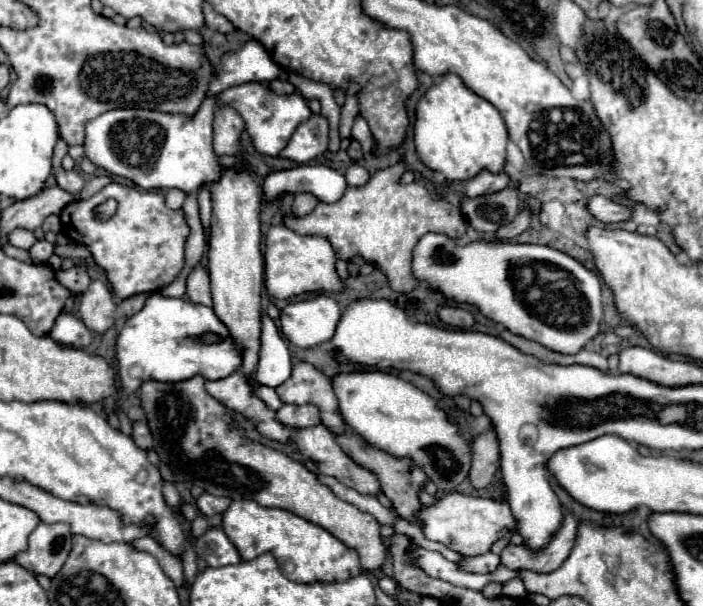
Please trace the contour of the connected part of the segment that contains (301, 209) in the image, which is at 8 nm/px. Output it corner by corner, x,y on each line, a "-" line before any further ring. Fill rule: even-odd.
296,193
296,199
294,199
294,205
292,205
292,213
302,217
306,213
310,213
314,209
314,205
318,203
318,199
310,193

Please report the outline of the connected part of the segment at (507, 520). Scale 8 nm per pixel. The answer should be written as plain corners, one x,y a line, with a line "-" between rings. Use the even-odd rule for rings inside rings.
458,491
436,499
434,505
422,507
418,511
418,521
426,539
444,543
450,549
458,549
462,555
486,553
490,551
494,541
498,541
504,533
514,529
514,517
506,501
470,497

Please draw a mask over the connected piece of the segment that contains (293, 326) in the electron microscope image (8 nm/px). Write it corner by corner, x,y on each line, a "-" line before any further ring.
328,295
288,303
280,311
282,333
296,347
314,347
334,335
338,317
342,315
338,303

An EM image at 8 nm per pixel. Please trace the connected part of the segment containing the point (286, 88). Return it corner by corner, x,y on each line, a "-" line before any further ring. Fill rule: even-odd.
282,79
270,81
270,89
274,93
278,93
278,95
290,95
290,93
294,93
294,85
290,81
282,81

